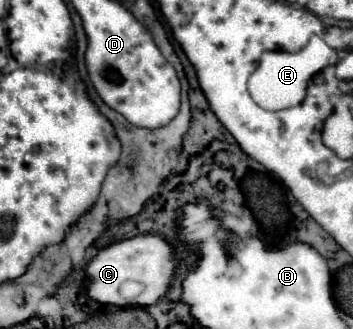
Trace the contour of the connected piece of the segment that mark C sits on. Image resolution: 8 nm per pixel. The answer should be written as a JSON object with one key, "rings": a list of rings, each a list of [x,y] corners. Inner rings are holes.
{"rings":[[[138,235],[100,249],[86,265],[82,287],[90,299],[104,305],[148,307],[166,295],[176,263],[172,247],[160,235]]]}

